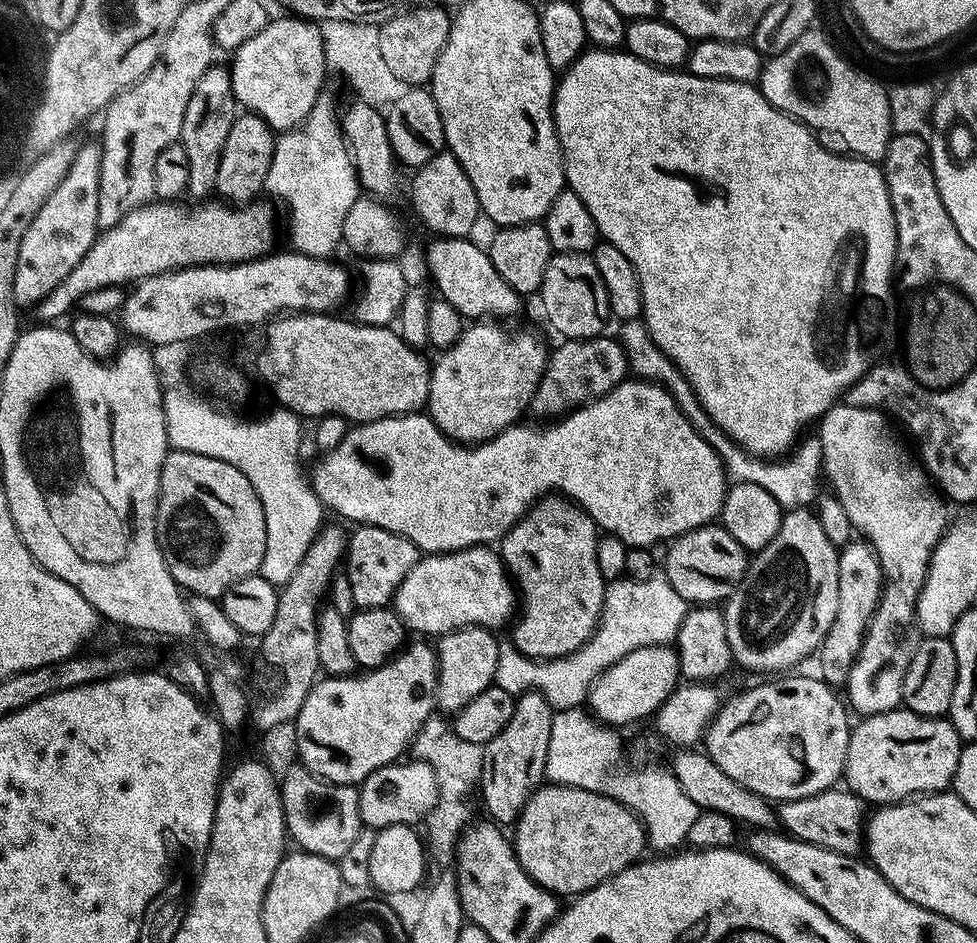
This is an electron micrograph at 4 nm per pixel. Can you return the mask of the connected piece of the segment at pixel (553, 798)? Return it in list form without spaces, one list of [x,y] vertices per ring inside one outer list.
[[[548,782],[537,788],[516,820],[514,831],[522,870],[558,898],[579,896],[637,863],[646,852],[644,826],[631,810],[609,796],[565,784]]]

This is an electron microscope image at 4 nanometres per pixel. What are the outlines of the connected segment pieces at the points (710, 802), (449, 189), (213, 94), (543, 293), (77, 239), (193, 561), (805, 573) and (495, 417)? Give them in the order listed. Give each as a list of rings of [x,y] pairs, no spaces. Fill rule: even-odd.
[[[680,746],[675,749],[672,756],[670,770],[674,778],[678,778],[678,783],[682,785],[682,790],[686,790],[687,796],[705,812],[717,812],[729,816],[737,825],[750,825],[753,829],[771,829],[777,823],[778,816],[773,805],[765,800],[763,796],[754,794],[754,790],[746,790],[722,766],[718,766],[708,756],[707,751],[697,750],[692,746]]]
[[[439,152],[430,162],[415,169],[412,180],[412,208],[416,216],[440,238],[468,238],[473,234],[472,227],[476,219],[481,219],[480,203],[474,194],[474,186],[470,186],[470,178],[466,170],[458,162],[453,152]]]
[[[227,67],[208,68],[206,74],[198,78],[194,94],[190,94],[190,103],[186,106],[186,118],[182,118],[182,130],[178,141],[186,150],[186,156],[190,158],[187,195],[193,196],[193,201],[203,201],[215,193],[222,146],[226,146],[226,134],[230,134],[230,126],[234,126],[237,115],[238,105],[236,95],[232,92],[231,71]]]
[[[556,252],[551,262],[546,266],[546,278],[542,278],[542,286],[538,299],[544,303],[544,316],[552,323],[556,332],[561,332],[561,337],[569,340],[590,339],[601,335],[610,321],[608,311],[608,291],[602,282],[602,274],[598,274],[598,266],[593,262],[591,255],[582,252]]]
[[[80,144],[70,170],[58,182],[56,189],[46,198],[38,218],[30,222],[22,250],[18,250],[18,270],[14,270],[14,298],[21,309],[28,310],[45,300],[58,282],[82,262],[86,250],[98,235],[98,186],[100,185],[101,145]]]
[[[169,451],[167,458],[164,459],[160,479],[160,497],[156,507],[156,541],[160,544],[170,574],[181,589],[192,596],[205,596],[211,600],[219,600],[226,594],[226,590],[230,590],[230,586],[234,586],[234,582],[247,576],[257,575],[262,566],[262,554],[266,554],[266,518],[262,510],[262,502],[258,498],[250,478],[246,478],[246,474],[242,470],[238,470],[218,458],[206,458],[202,454],[190,454],[189,452]]]
[[[811,507],[787,509],[782,518],[782,526],[778,526],[778,534],[774,534],[774,538],[770,538],[767,546],[751,557],[748,569],[744,572],[744,577],[740,579],[739,584],[736,585],[735,590],[733,590],[731,596],[728,597],[726,603],[723,605],[722,611],[724,621],[726,622],[726,638],[730,642],[733,661],[737,665],[741,664],[742,667],[749,668],[752,672],[784,674],[789,670],[795,669],[792,667],[795,664],[802,663],[811,652],[813,655],[819,649],[824,636],[830,630],[830,626],[834,622],[836,611],[838,610],[838,562],[839,551],[837,545],[832,544],[830,538],[826,538],[826,533],[822,531],[822,522],[818,522],[815,511]]]
[[[469,323],[458,339],[437,355],[440,357],[430,368],[432,381],[428,391],[427,415],[449,438],[465,446],[492,440],[499,432],[517,423],[523,412],[529,411],[529,404],[548,362],[549,345],[544,345],[528,328],[507,328],[504,324],[507,323]]]

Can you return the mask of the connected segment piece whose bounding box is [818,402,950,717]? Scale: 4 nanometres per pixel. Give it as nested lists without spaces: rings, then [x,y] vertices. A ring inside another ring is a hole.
[[[837,402],[830,411],[825,412],[818,421],[820,433],[818,439],[822,446],[824,466],[823,475],[832,486],[831,495],[842,502],[846,518],[850,518],[853,529],[868,541],[880,560],[883,572],[883,591],[880,604],[868,624],[864,644],[860,647],[860,657],[852,668],[846,685],[847,703],[853,713],[860,712],[861,717],[892,712],[901,707],[904,695],[902,686],[910,658],[914,658],[918,643],[918,625],[916,623],[916,599],[924,585],[928,573],[928,563],[938,546],[938,542],[948,531],[950,515],[945,497],[938,491],[935,483],[924,471],[924,465],[904,449],[902,441],[891,428],[889,417],[879,408],[863,408],[847,402]]]

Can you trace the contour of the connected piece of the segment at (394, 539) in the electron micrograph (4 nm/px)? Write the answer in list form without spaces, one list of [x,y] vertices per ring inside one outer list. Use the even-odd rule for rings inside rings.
[[[373,524],[355,529],[348,537],[346,553],[346,575],[357,609],[382,608],[393,603],[398,586],[410,574],[412,567],[420,561],[422,553],[402,534],[382,530]]]

